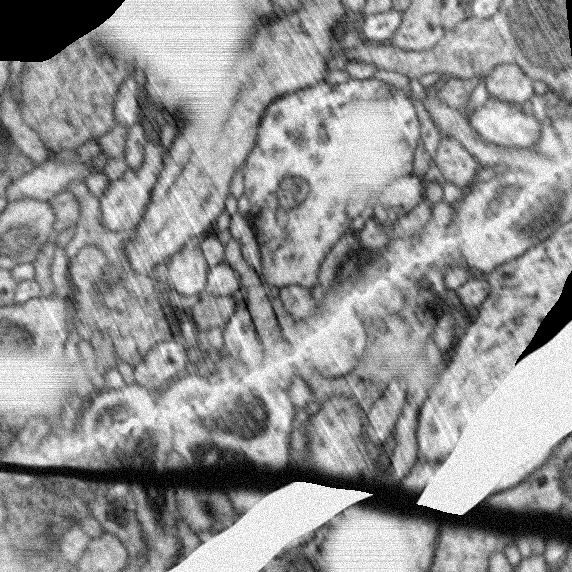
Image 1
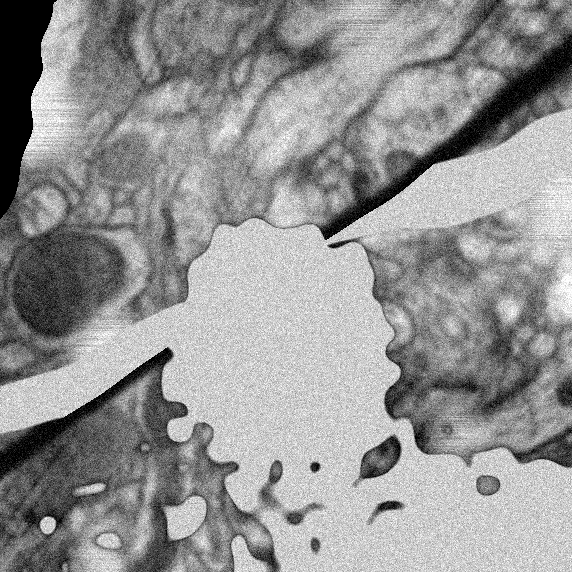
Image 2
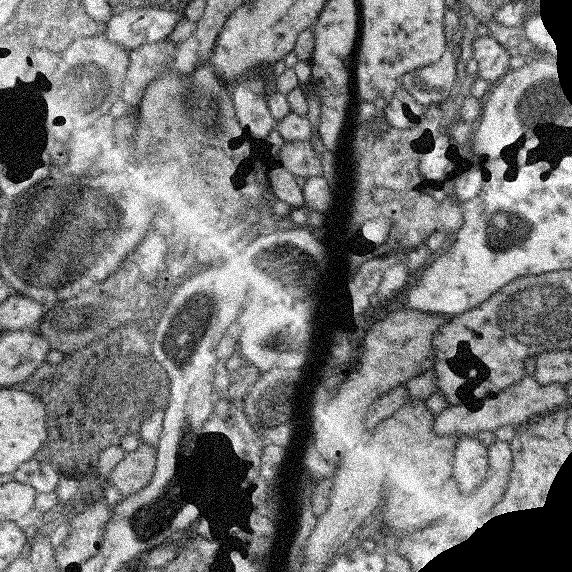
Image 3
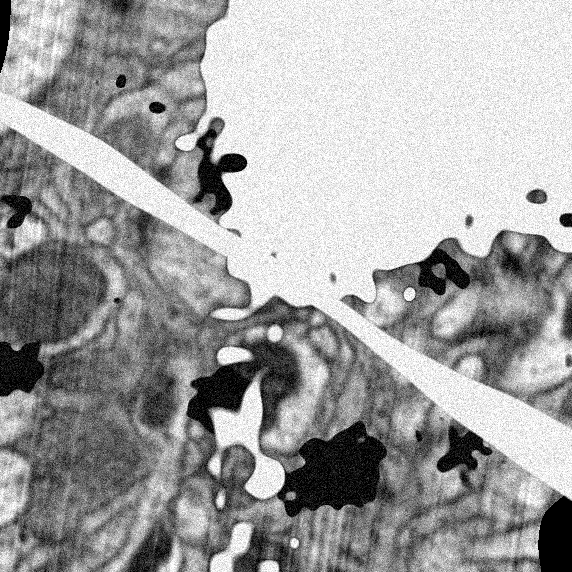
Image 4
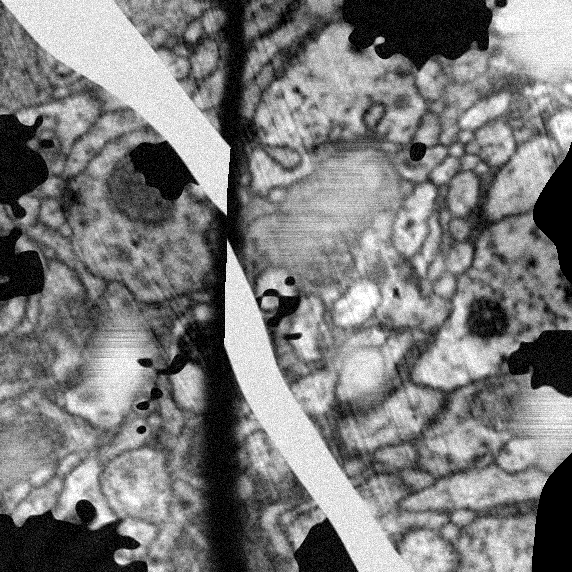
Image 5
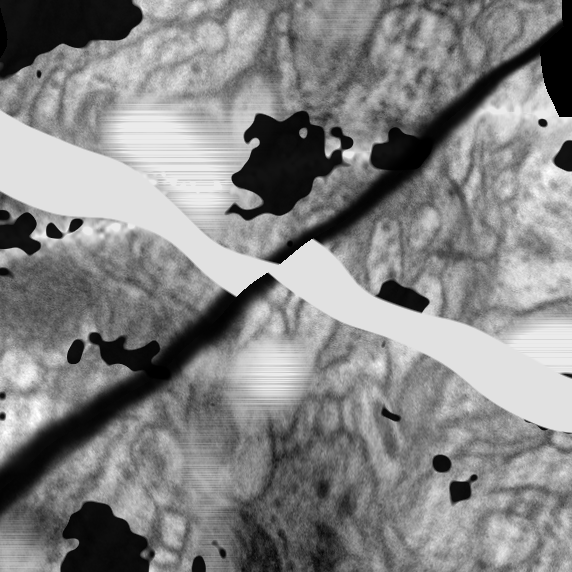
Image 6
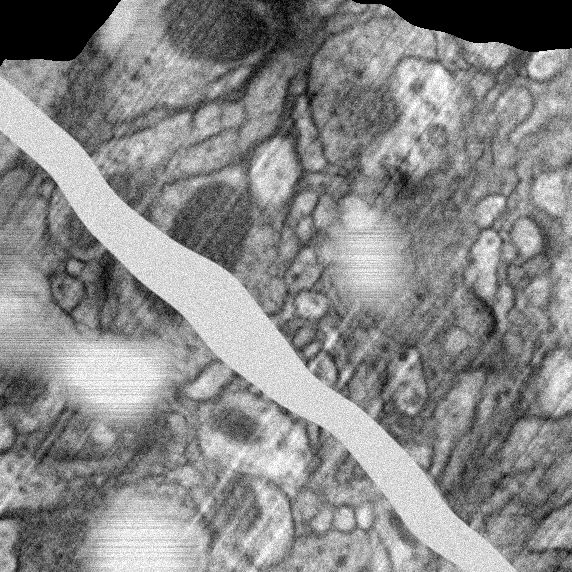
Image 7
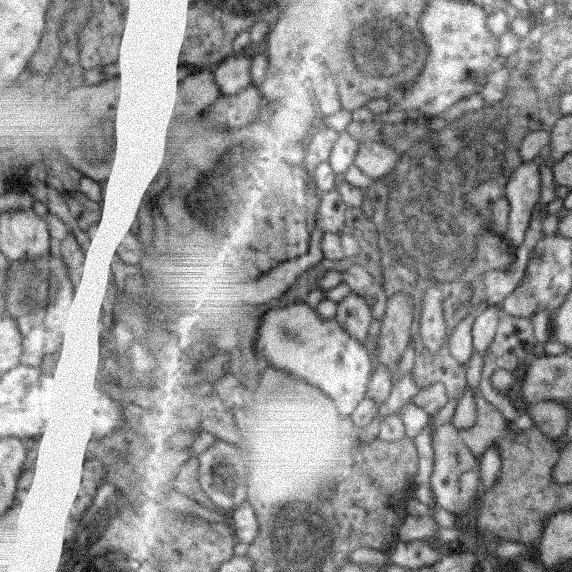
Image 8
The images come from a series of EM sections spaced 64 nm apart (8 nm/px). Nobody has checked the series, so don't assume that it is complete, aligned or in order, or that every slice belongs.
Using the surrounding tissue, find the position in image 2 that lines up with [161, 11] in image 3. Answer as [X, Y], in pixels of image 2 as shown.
[207, 73]

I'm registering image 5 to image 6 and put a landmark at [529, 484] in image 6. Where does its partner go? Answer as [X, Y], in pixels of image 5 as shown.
[468, 505]

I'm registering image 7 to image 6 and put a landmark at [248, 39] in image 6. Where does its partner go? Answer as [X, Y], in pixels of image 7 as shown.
[265, 110]

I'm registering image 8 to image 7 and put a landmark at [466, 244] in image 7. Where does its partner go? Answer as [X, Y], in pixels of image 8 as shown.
[500, 181]

